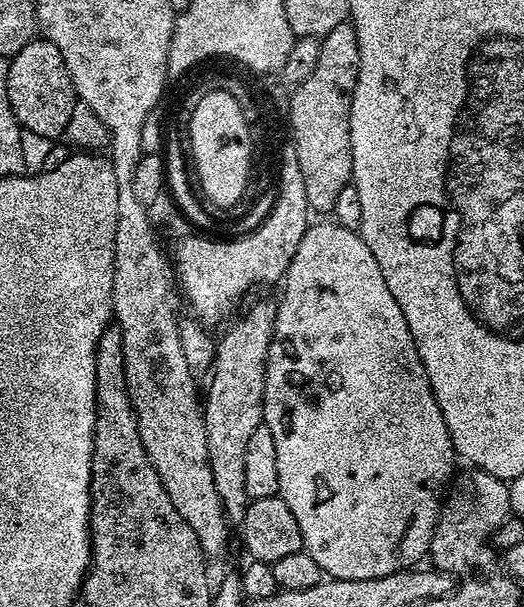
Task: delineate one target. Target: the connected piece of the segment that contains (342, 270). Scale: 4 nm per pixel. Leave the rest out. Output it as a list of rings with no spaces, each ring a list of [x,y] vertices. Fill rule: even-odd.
[[[336,223],[328,224],[310,224],[303,239],[299,239],[299,248],[291,259],[289,270],[285,272],[285,290],[281,293],[281,301],[276,302],[277,317],[273,320],[273,338],[265,364],[261,415],[263,423],[275,438],[275,455],[279,462],[279,495],[287,507],[291,507],[291,515],[295,515],[295,521],[299,523],[304,552],[309,553],[311,559],[319,563],[322,574],[330,578],[379,579],[380,576],[416,566],[416,561],[428,554],[437,517],[441,514],[441,503],[455,473],[455,454],[447,423],[443,423],[443,411],[439,411],[439,403],[431,391],[431,383],[419,359],[419,351],[411,339],[407,319],[403,319],[403,311],[399,311],[399,303],[395,303],[395,295],[391,295],[387,279],[383,279],[383,271],[379,271],[379,263],[375,263],[371,247],[367,247],[360,232],[345,229]]]

